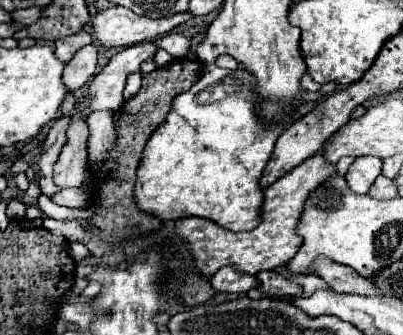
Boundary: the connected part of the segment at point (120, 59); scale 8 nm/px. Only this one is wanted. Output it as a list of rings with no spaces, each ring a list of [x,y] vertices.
[[[138,43],[132,45],[118,55],[114,55],[108,65],[94,77],[86,95],[92,97],[90,109],[120,109],[124,105],[122,89],[130,73],[138,71],[138,67],[156,55],[158,47],[154,43]]]

